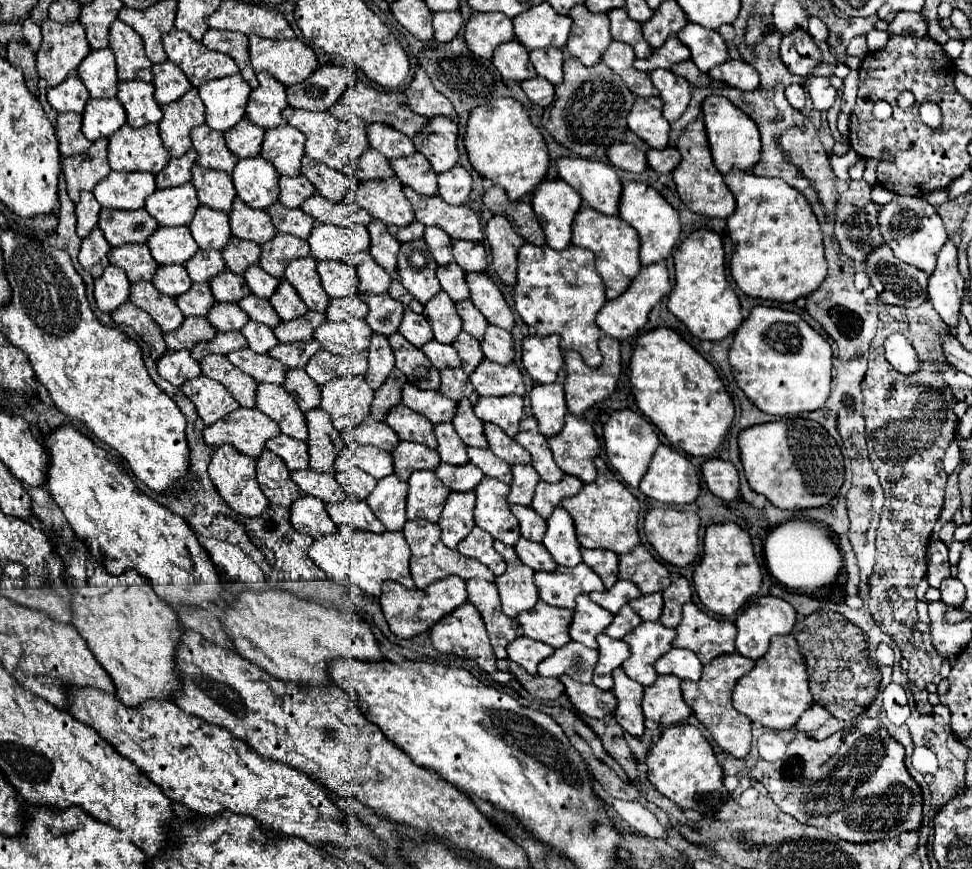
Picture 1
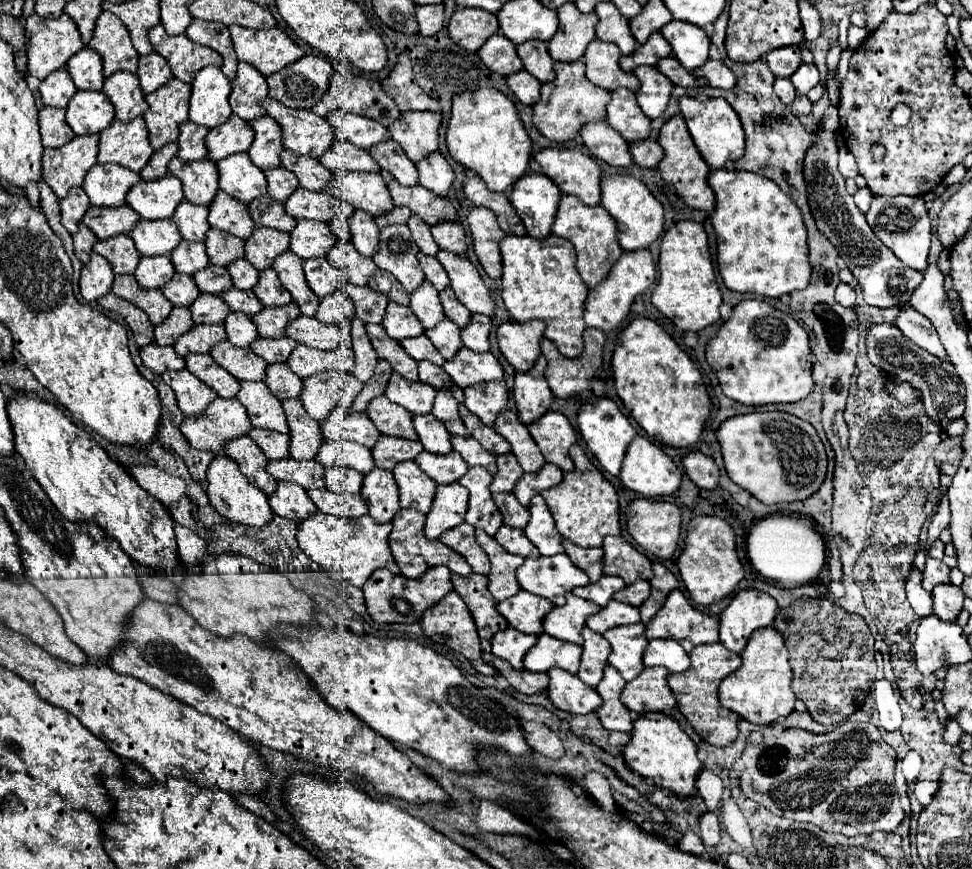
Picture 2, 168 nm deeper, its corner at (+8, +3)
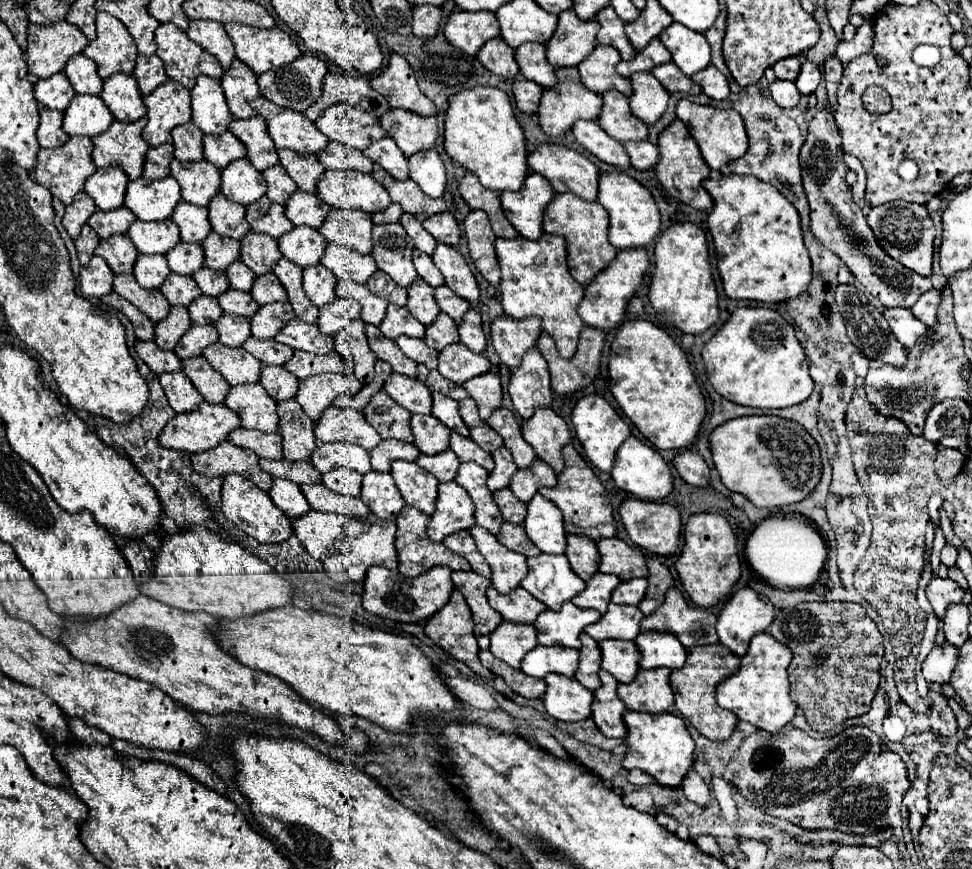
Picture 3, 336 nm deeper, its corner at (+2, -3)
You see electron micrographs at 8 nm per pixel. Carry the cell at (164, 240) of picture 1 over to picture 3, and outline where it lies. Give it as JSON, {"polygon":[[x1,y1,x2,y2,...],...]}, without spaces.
{"polygon":[[170,218,162,222,136,220,128,230,128,238,140,254,168,254,180,242,178,226]]}

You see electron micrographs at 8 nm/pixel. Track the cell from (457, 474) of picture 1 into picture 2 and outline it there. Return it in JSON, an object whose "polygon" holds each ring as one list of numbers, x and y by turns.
{"polygon":[[454,450,450,454,442,454,442,456,440,454,422,452,422,454,418,454,416,462,436,484,458,482,458,478,464,476,466,470,468,470,468,464]]}

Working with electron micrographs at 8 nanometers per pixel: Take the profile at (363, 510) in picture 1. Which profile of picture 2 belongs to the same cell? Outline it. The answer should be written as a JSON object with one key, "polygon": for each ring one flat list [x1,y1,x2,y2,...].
{"polygon":[[306,490,306,492,320,512,350,518,360,518,368,514,368,506,360,494,336,494,330,490]]}

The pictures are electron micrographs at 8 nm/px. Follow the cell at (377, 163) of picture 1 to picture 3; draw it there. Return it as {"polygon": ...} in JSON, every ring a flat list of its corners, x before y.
{"polygon":[[330,142,320,154,320,164,326,170,356,170,356,172,372,172,374,164,360,150,352,146,344,146,340,142]]}

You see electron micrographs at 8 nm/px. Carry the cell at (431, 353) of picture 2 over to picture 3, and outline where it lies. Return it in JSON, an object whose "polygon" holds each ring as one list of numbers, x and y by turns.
{"polygon":[[400,336,396,340,396,344,400,346,400,350,412,358,416,364,424,364,428,370,436,370,438,368,438,352,428,348,424,344,424,340,420,338,410,338,410,336]]}

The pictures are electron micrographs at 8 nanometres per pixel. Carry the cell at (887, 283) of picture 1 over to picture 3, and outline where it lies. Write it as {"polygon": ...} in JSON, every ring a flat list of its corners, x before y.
{"polygon":[[828,110,818,112,810,120,806,142,800,150,800,164,802,164,802,182,804,192,810,202,810,228,812,234,834,254,840,256,840,260,850,268,854,278,874,296,878,298,886,308,890,306,902,306,912,308,916,300,922,296,922,292,932,288,930,278,924,278,908,268,904,268,900,262,896,262,892,256,888,256,880,244,876,244,874,232,866,224,866,218,862,210,852,200,850,184,846,182,848,166,842,160,842,140,838,136,838,128,834,118,828,114]]}

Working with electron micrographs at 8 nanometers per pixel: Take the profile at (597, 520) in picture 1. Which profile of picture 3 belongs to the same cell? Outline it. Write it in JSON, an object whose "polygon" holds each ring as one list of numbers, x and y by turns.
{"polygon":[[568,444,562,452,566,468,562,474,558,474,558,484,554,488,540,488,542,496,548,496,564,516,564,528,566,534,580,534,588,536,592,542,598,542,600,538,614,538,616,536,616,520,612,512,610,498,602,486,602,482,596,478,590,464,578,454,574,444]]}

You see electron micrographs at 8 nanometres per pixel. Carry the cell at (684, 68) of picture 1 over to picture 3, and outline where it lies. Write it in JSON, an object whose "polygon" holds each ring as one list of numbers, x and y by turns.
{"polygon":[[674,62,656,66,656,68,652,70,652,74,660,80,660,84,662,84,668,92,690,92,690,88,692,88,692,80,690,80,688,76,684,76]]}

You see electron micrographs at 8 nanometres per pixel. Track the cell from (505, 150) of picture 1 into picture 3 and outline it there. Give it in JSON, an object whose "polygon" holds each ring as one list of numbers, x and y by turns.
{"polygon":[[480,86,452,96,444,124,444,148,454,162,476,174,488,190,516,192,526,182,528,152,524,132,514,116,508,94,498,88]]}

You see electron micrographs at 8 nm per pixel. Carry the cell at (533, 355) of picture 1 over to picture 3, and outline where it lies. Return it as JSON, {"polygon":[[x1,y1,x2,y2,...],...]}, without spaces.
{"polygon":[[508,316,496,318,492,322,492,344,500,360,516,370,522,362,524,352,532,350,542,334,542,320,532,316,528,320,512,320]]}

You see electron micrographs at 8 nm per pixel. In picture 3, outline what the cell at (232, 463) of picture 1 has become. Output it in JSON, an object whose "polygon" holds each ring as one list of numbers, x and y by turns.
{"polygon":[[228,474,222,482,222,514,234,522,240,530,244,530,248,536,256,538,258,542,282,542,292,534,290,520,272,504,268,492,256,488,252,480,240,476,240,474]]}

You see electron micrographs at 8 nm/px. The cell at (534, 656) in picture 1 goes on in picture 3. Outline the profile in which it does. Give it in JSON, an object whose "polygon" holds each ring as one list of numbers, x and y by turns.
{"polygon":[[504,620,490,636,490,652,512,668,520,668,522,658,534,646,538,646,536,628,530,624,512,624]]}

